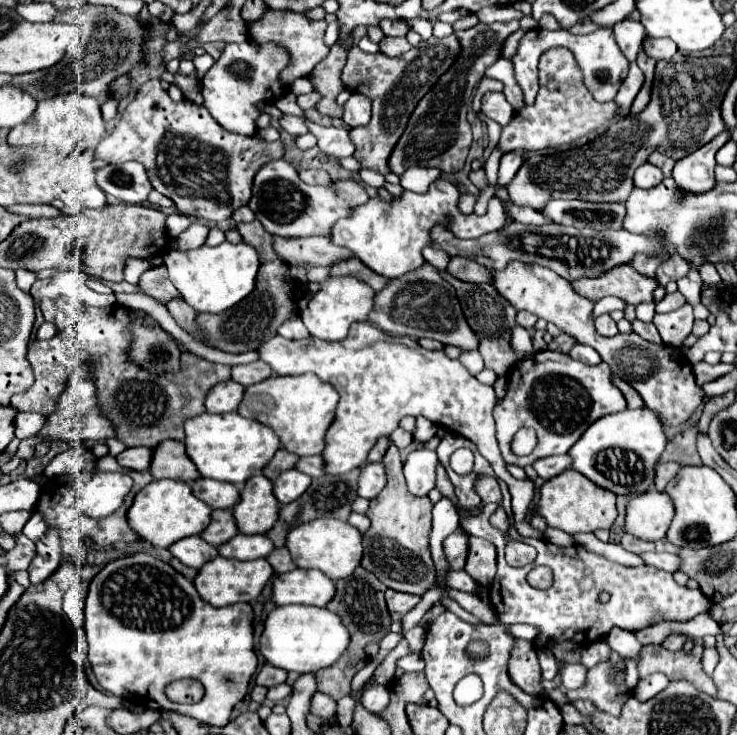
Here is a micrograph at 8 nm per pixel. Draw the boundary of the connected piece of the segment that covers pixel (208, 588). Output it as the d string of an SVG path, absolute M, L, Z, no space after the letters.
M217 556L217 558L209 560L197 572L193 582L195 582L199 596L205 602L209 602L215 608L221 608L221 606L229 606L229 604L235 604L235 602L255 600L271 576L273 576L273 568L265 558L251 560L251 562L239 562L239 560L229 560L229 558Z

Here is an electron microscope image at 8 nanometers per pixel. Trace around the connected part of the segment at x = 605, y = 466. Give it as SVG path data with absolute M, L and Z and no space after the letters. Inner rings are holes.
M627 408L593 422L593 426L589 426L589 430L585 430L581 436L581 442L573 444L569 456L573 458L573 468L597 486L615 494L641 494L653 488L655 462L665 450L665 442L667 438L657 414L653 414L649 408Z

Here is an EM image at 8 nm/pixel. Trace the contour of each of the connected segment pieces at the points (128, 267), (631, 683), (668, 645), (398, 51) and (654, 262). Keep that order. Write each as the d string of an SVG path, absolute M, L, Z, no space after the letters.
M153 254L153 256L147 256L147 258L129 258L123 266L123 276L129 284L137 284L139 276L145 270L149 270L151 266L157 266L157 264L163 264L163 258L159 254Z
M631 658L627 660L627 666L629 666L629 668L627 668L626 670L626 679L625 679L627 685L627 693L632 694L639 681L638 670L637 668L635 668L635 662L633 662Z
M669 634L665 640L663 640L663 648L665 650L671 650L671 652L675 652L675 650L681 650L683 646L685 646L685 642L687 642L687 636L685 634Z
M381 38L381 42L379 42L379 48L381 48L381 52L383 54L387 54L387 56L401 56L401 54L405 54L407 50L411 50L413 46L407 42L407 38Z
M637 254L637 258L633 260L633 268L639 272L639 274L645 274L647 278L657 278L655 276L655 270L657 266L663 262L665 258L645 258L645 254Z

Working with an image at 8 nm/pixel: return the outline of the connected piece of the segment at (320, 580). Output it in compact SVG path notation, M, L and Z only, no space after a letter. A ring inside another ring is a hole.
M295 568L291 572L279 574L273 580L271 600L275 606L285 604L311 604L325 606L335 594L335 584L331 578L321 574L321 570Z

